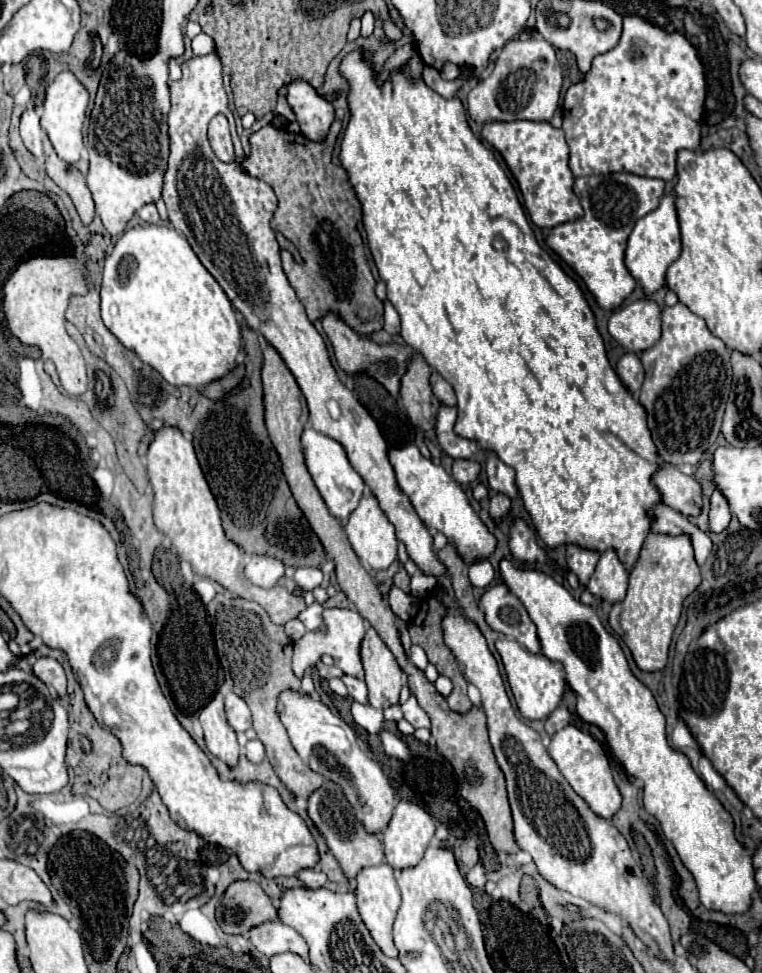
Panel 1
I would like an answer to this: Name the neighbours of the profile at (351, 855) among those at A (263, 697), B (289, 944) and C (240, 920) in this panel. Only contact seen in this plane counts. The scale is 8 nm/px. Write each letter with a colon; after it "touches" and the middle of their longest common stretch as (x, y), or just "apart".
A: touches (315, 789)
B: apart
C: apart

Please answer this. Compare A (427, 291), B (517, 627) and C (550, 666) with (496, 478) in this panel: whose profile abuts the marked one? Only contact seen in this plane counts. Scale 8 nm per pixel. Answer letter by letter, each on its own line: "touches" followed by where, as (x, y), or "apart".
A: touches (509, 467)
B: apart
C: apart

